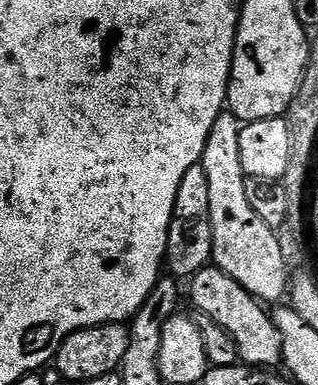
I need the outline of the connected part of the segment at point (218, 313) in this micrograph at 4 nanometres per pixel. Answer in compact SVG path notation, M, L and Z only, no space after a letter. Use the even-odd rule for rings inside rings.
M210 265L195 273L188 280L187 286L189 299L197 306L196 310L211 317L215 325L227 329L227 333L239 349L242 364L254 369L277 369L282 366L281 338L277 326L273 323L272 314L266 310L260 299L254 297L247 289L243 289L243 285L235 281L235 277L223 273L223 269L216 265Z

